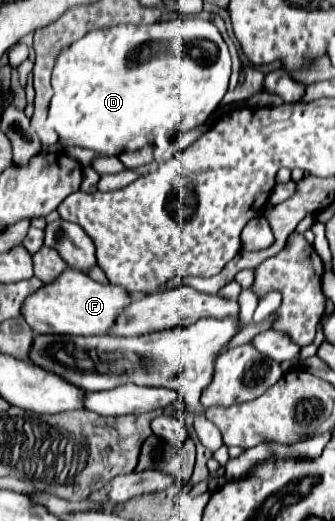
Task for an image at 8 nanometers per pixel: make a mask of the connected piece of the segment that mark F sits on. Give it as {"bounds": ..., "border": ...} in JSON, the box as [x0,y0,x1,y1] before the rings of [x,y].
{"bounds":[22,270,132,336],"border":[[[66,270],[56,282],[44,284],[22,306],[22,316],[38,334],[70,334],[70,336],[102,336],[116,324],[118,314],[132,302],[122,286],[94,282],[86,272]]]}

